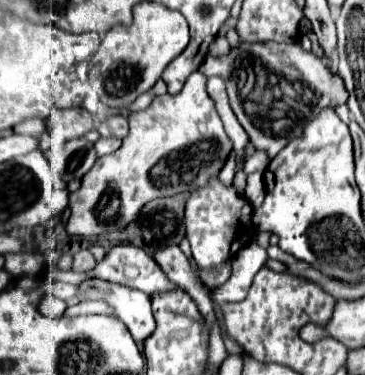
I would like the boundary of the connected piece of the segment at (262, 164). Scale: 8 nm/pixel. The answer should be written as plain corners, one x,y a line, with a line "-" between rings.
253,150
247,156
247,160
245,160
245,172
247,174
251,174
251,172
263,172
267,168
267,164
269,164
269,156
265,156
263,152

